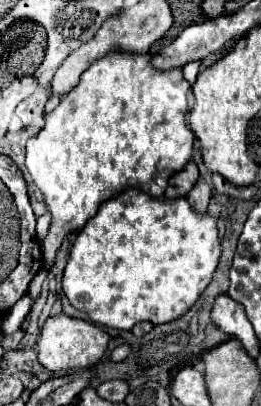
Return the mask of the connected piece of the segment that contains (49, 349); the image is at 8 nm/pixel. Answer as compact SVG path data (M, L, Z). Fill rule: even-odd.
M59 312L55 316L49 316L41 328L41 334L37 340L37 360L49 372L69 372L79 368L91 368L103 358L107 350L107 342L109 342L109 336L99 326Z

